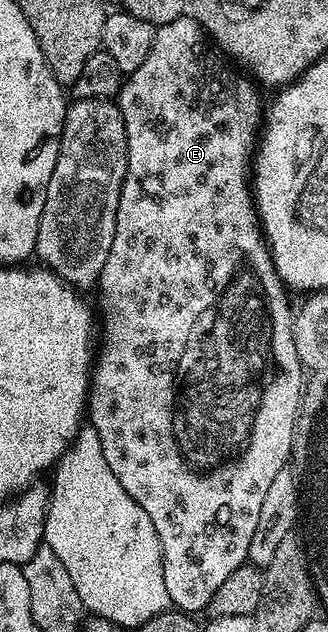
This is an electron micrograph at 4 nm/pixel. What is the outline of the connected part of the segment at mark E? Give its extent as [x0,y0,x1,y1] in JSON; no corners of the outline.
[86,16,303,616]

